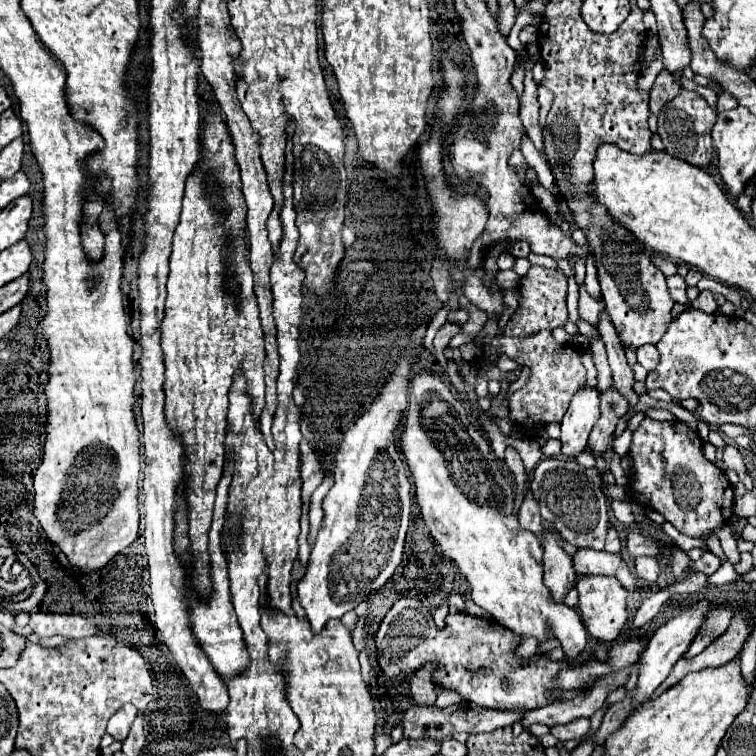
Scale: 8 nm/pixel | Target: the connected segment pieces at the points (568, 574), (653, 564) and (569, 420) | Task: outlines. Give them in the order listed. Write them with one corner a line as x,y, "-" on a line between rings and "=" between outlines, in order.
548,528
544,530
544,584
550,590
550,598
556,604
562,604
576,580
576,572
572,570
572,558
562,550
560,538
=
640,556
640,558
636,558
636,572
638,572
638,578
646,578
648,584
654,584
660,574
660,566
658,566
656,558
=
592,386
580,388
562,420
562,456
570,458
578,452
584,452
588,434
600,418
600,394

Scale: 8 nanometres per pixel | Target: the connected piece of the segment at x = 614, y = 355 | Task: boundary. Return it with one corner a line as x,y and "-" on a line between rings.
602,310
598,316
598,332
606,344
606,350
608,350
608,362
610,362
612,376
614,376
614,388
628,400
630,410
632,410
640,398
634,390
636,380
634,380
632,368
628,366
628,360
624,356
624,348
620,344
620,338
618,338
606,310

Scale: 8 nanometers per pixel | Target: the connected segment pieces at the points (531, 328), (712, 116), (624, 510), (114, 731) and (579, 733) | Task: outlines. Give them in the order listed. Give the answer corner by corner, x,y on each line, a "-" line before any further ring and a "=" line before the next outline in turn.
532,266
528,270
528,274
520,280
522,296
518,300
516,312
508,320
502,334
522,338
522,334
534,334
536,330
552,330
552,328
564,326
564,322
568,320
566,288
568,288
566,276
560,270
550,270
550,268
544,268
544,266
=
680,90
676,98
666,102
658,114
658,134
664,142
664,148
668,154
678,156
694,166
704,168
712,160
712,126
716,124
716,112
706,104
702,96
690,90
=
612,502
612,510
614,510
614,516
620,524
624,524
626,528
630,528
634,524
634,516
630,512
630,502
=
132,704
122,706
122,708
110,718
106,732
108,732
114,740
124,740
124,738
128,736
128,732
130,732
132,722
136,720
136,716
138,716
136,706
132,706
=
580,718
576,722
568,722
564,726
554,726
552,734
562,740
580,740
590,732
590,718

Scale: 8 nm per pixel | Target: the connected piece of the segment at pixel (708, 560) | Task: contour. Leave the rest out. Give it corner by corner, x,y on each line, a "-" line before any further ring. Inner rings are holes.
707,551
703,553
702,557
698,561
691,561
688,570
684,572
682,578
686,578
690,572
700,572
710,576
715,573
721,566
721,559
715,556
712,552

